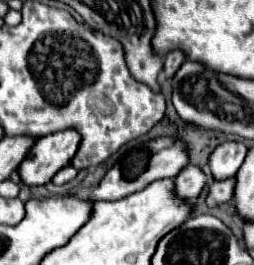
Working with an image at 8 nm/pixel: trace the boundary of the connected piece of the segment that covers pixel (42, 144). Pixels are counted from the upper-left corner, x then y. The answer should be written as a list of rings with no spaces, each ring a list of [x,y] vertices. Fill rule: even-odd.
[[[74,129],[56,131],[36,139],[28,157],[18,167],[22,181],[30,187],[48,183],[60,169],[70,165],[80,145],[80,137]]]

